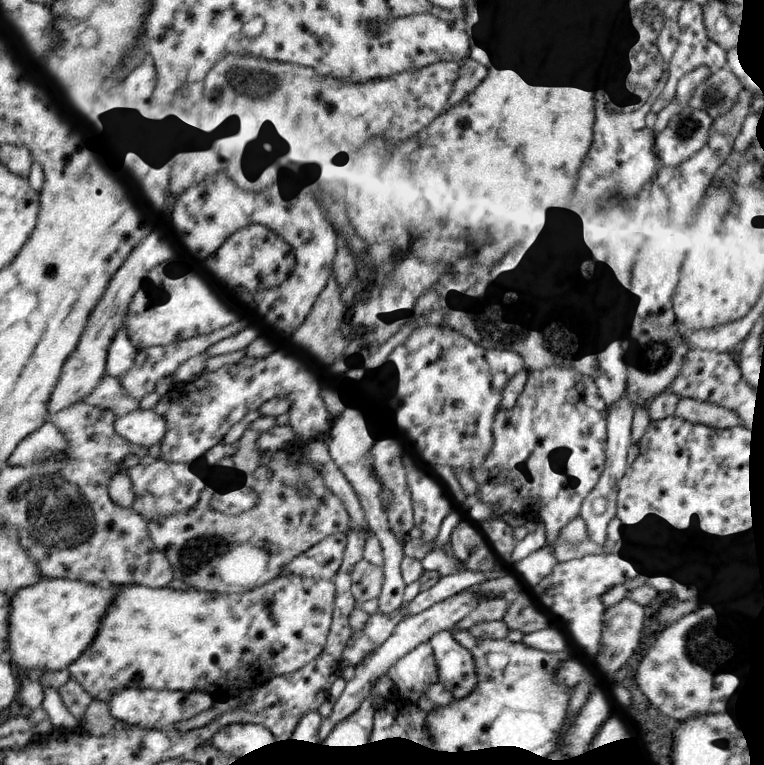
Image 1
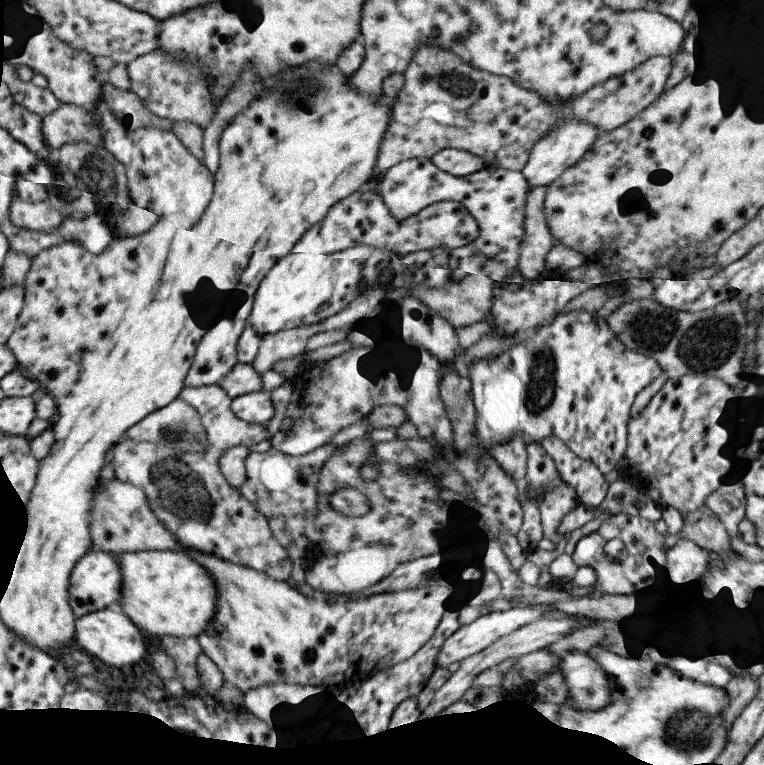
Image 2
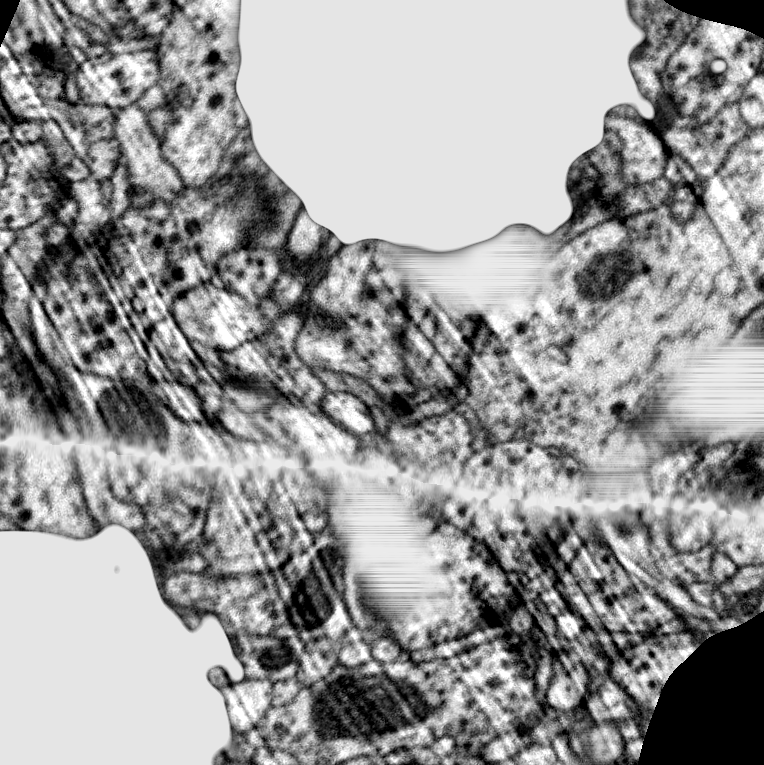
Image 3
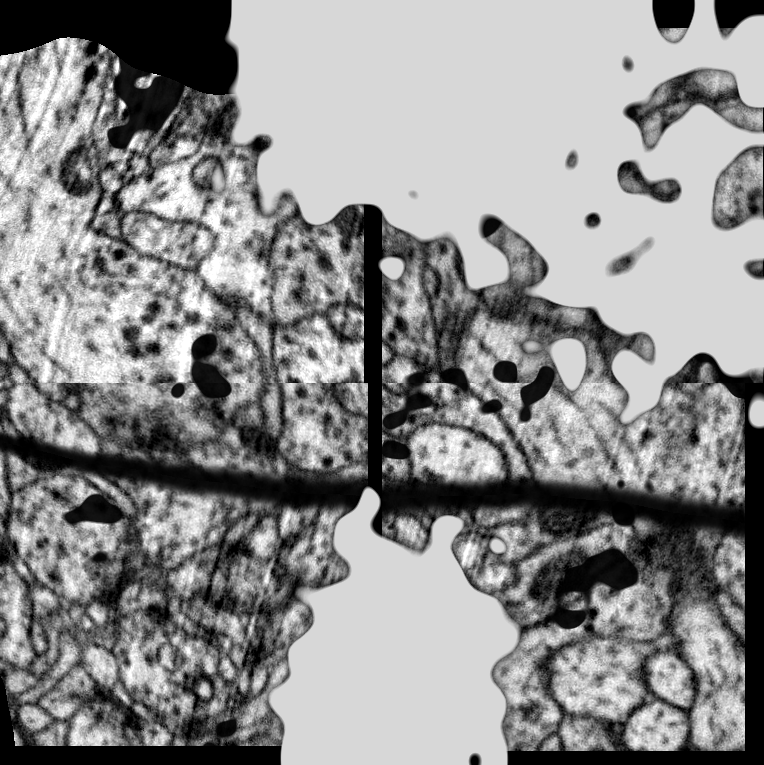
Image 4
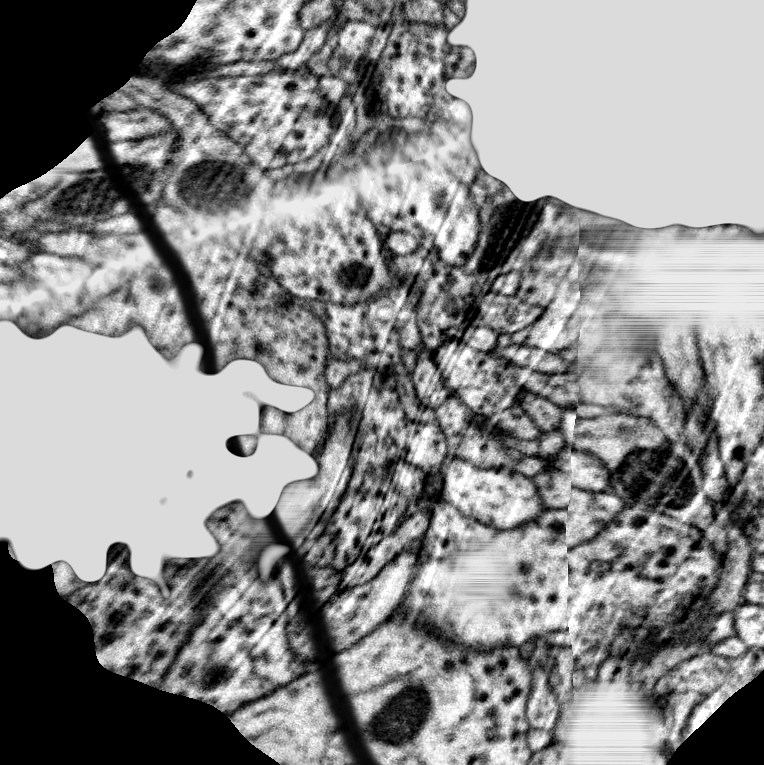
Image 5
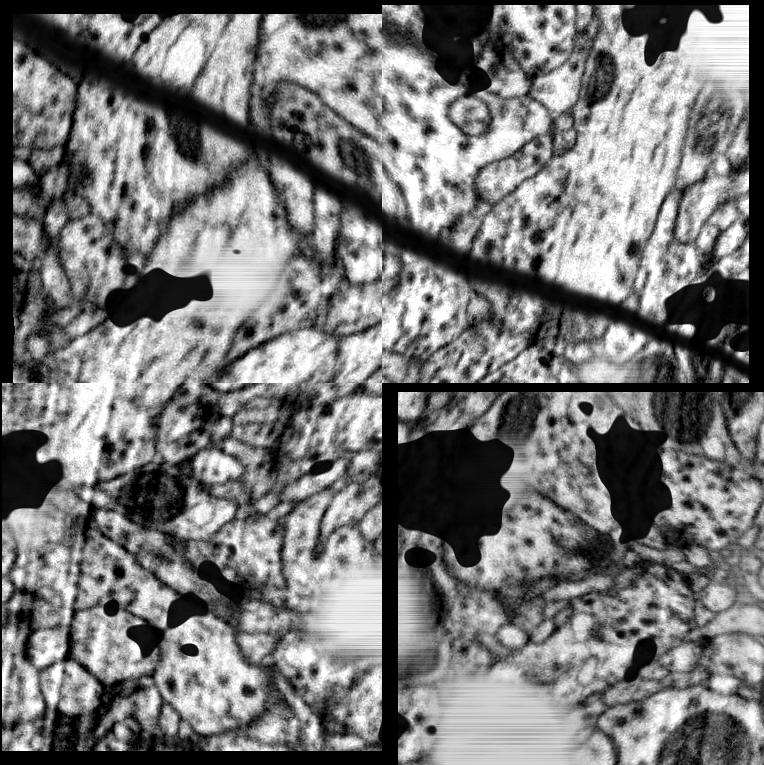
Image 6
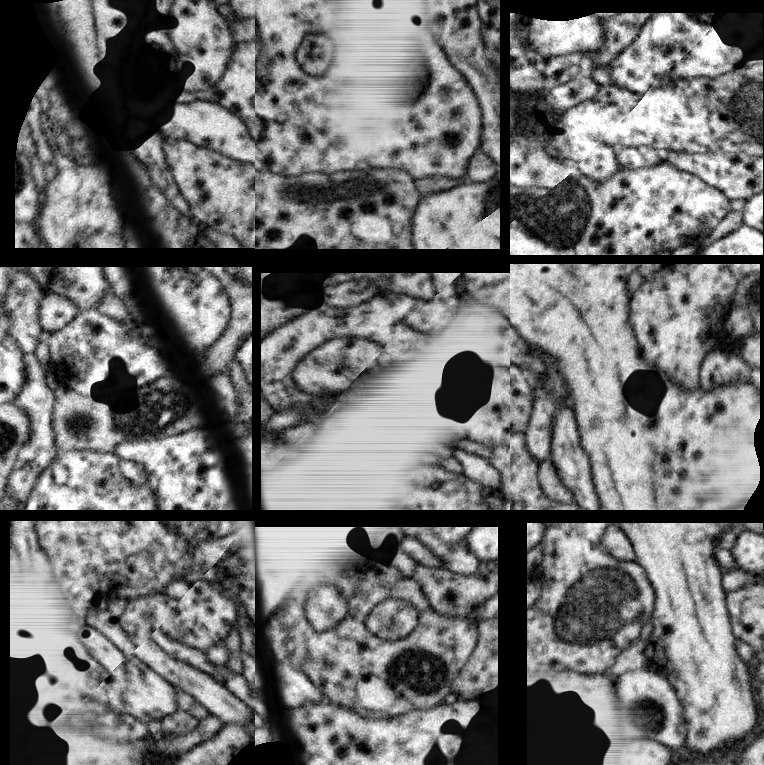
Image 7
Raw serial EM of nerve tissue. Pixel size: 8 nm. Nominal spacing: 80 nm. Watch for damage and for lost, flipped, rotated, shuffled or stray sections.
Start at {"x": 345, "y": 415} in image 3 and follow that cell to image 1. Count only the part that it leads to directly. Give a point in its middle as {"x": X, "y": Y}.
{"x": 432, "y": 393}

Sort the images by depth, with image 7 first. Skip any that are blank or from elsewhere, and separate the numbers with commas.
7, 1, 2, 4, 6, 5, 3

